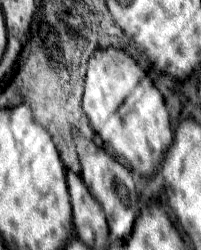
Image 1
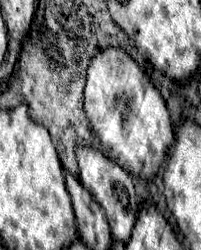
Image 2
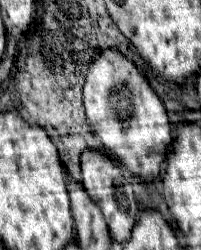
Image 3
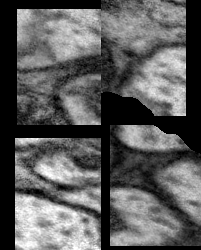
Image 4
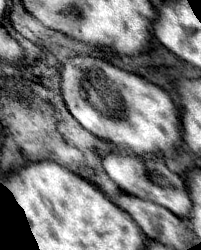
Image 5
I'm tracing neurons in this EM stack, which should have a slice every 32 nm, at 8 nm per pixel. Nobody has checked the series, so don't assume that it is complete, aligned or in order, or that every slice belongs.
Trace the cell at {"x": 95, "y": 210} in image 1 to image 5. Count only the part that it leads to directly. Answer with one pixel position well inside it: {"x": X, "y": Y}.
{"x": 160, "y": 224}

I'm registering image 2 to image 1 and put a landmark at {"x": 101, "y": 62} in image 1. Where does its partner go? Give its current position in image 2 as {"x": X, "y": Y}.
{"x": 102, "y": 61}

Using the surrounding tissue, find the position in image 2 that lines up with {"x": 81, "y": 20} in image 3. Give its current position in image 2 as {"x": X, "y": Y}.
{"x": 80, "y": 22}

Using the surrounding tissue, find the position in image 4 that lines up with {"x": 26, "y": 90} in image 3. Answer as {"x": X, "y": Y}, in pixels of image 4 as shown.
{"x": 119, "y": 37}

